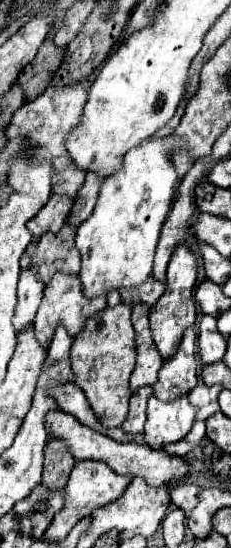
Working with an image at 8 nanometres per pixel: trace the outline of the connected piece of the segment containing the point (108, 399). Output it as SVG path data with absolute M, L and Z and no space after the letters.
M119 304L87 320L85 330L73 340L71 346L71 370L75 374L75 384L87 396L95 418L103 428L119 428L127 418L129 408L129 376L135 368L135 332L131 324L131 308Z

